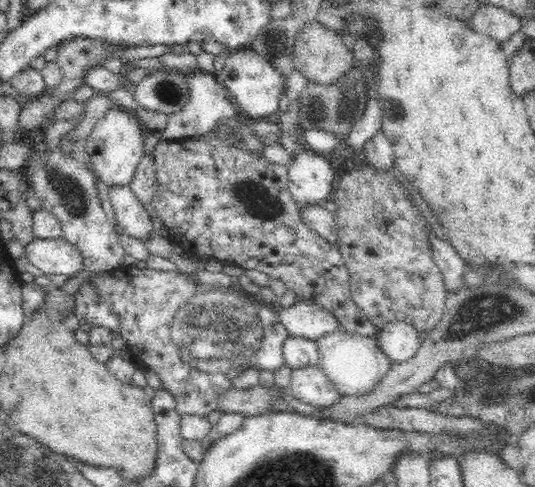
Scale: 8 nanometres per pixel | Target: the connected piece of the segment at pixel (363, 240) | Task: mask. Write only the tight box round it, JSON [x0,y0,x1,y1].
[333,166,447,332]

